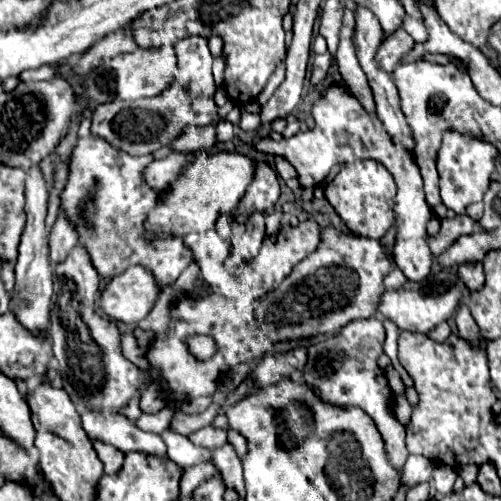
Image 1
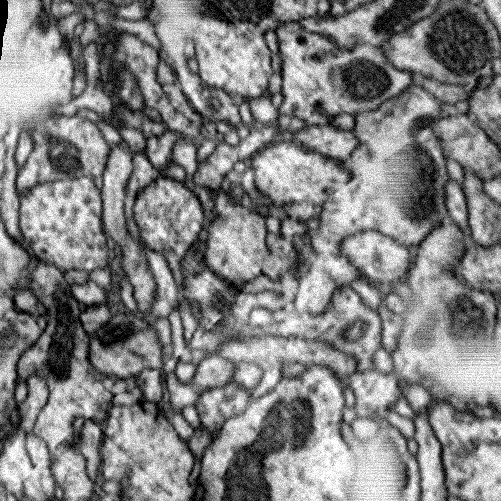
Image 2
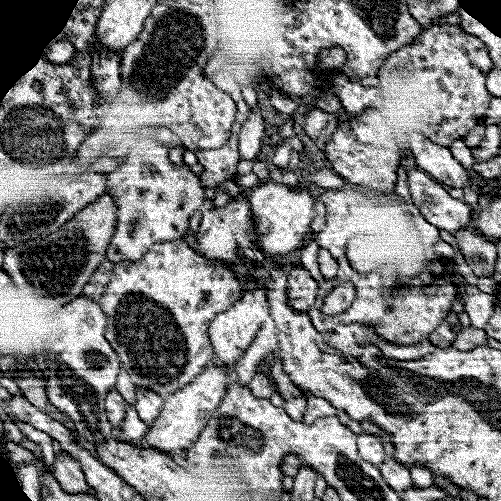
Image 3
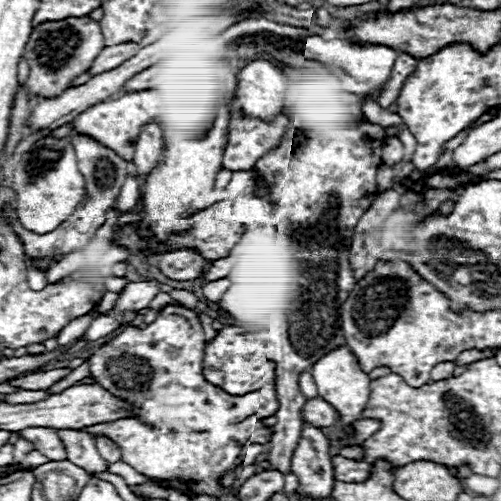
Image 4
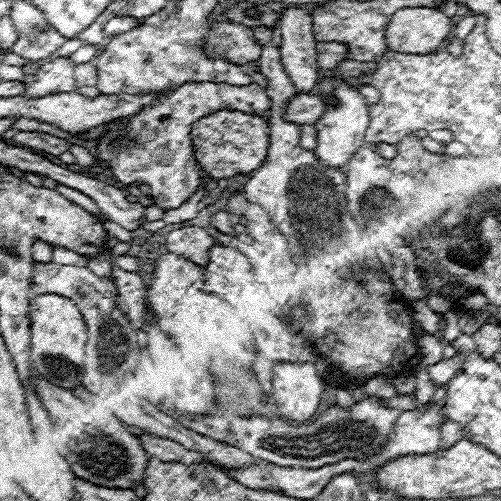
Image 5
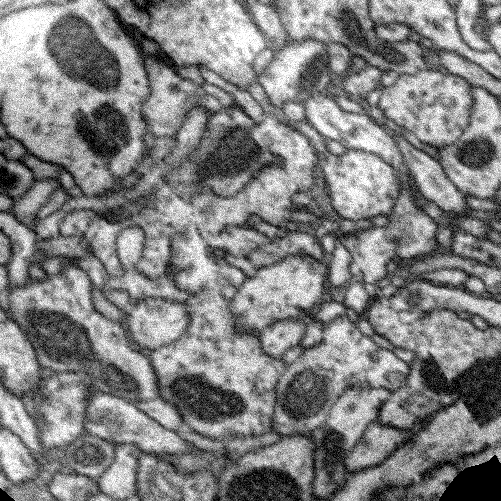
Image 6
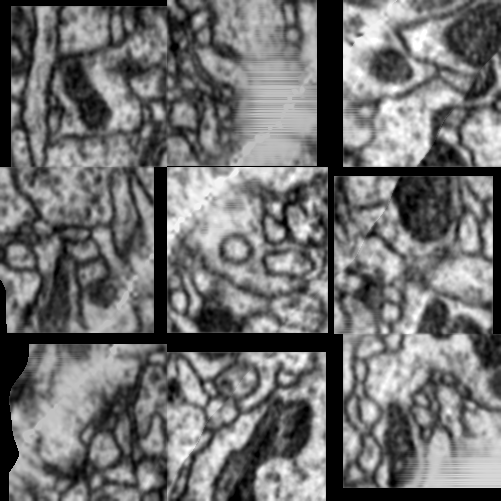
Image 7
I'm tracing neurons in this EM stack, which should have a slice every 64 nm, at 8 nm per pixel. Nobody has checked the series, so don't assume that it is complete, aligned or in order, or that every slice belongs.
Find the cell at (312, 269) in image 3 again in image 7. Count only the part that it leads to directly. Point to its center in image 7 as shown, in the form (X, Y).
(273, 207)

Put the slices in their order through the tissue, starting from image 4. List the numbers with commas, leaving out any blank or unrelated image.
4, 5, 1, 6, 2, 7, 3

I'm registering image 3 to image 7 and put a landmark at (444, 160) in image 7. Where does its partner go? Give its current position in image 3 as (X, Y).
(126, 320)

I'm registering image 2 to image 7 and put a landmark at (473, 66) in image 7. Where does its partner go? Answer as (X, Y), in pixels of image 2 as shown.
(447, 74)

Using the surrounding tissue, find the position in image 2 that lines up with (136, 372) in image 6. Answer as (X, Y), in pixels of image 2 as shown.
(439, 238)

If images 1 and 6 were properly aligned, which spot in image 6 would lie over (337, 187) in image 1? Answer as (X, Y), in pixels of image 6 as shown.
(354, 212)

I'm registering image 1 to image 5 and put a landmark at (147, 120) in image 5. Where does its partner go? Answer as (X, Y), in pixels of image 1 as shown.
(371, 115)

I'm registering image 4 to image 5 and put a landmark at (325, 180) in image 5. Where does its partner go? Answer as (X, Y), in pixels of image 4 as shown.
(324, 343)

